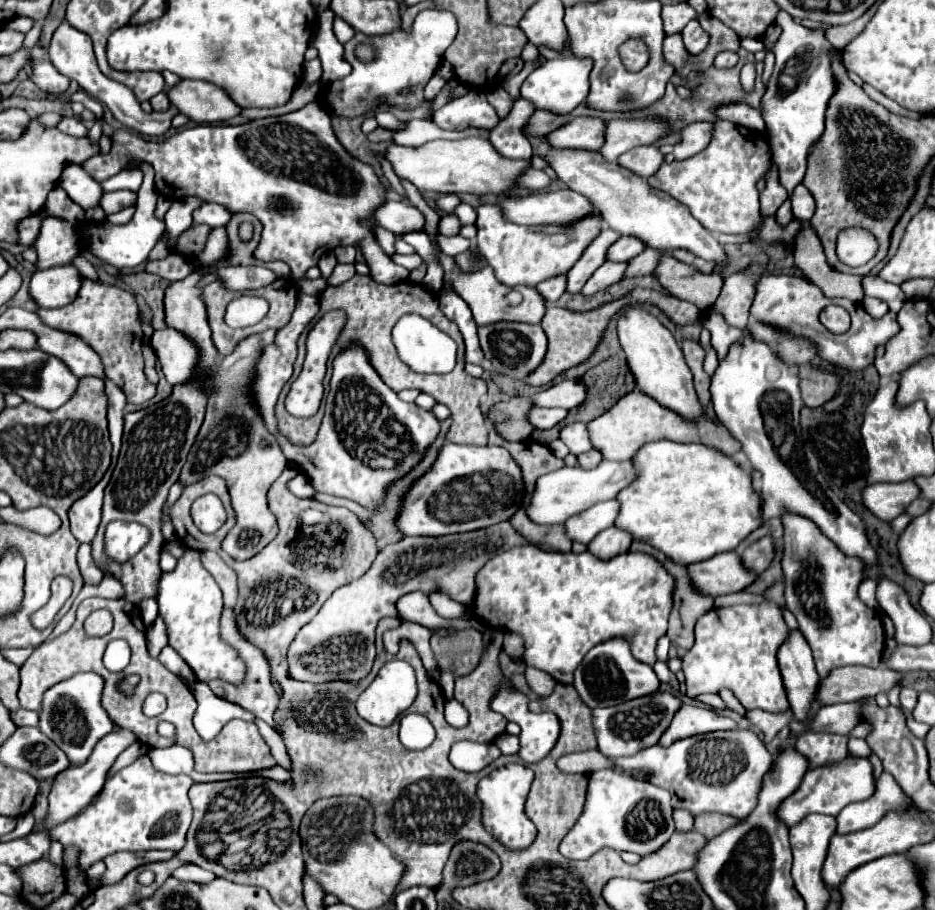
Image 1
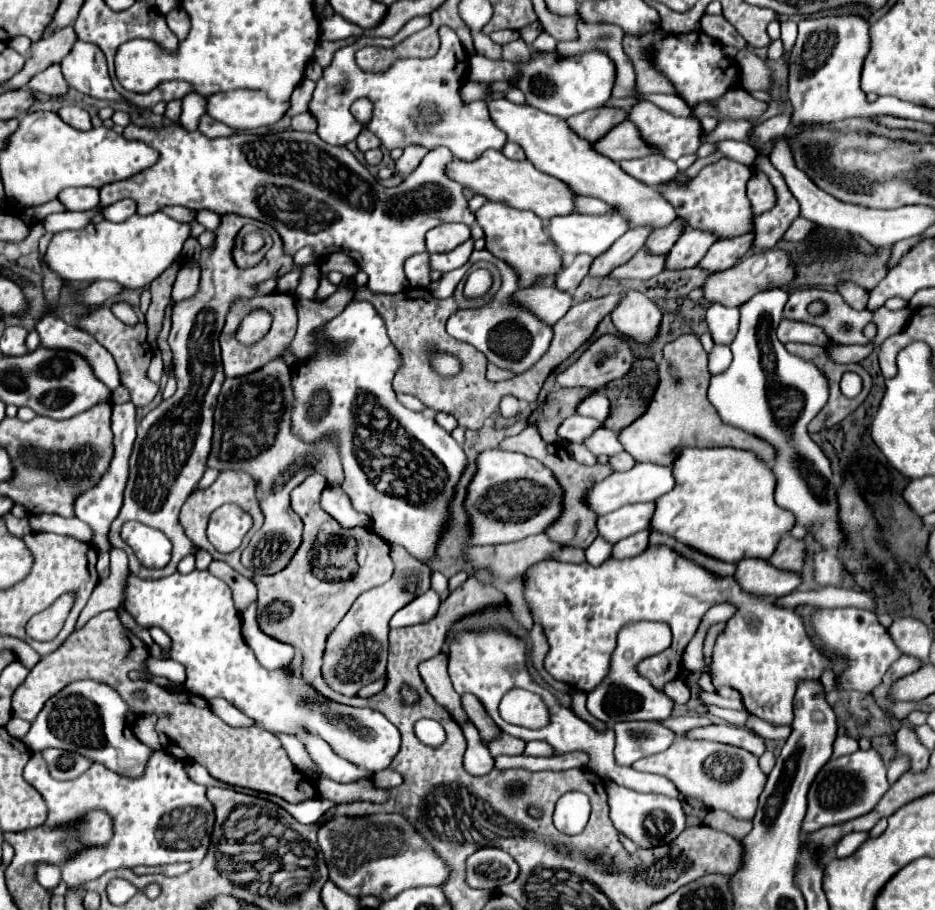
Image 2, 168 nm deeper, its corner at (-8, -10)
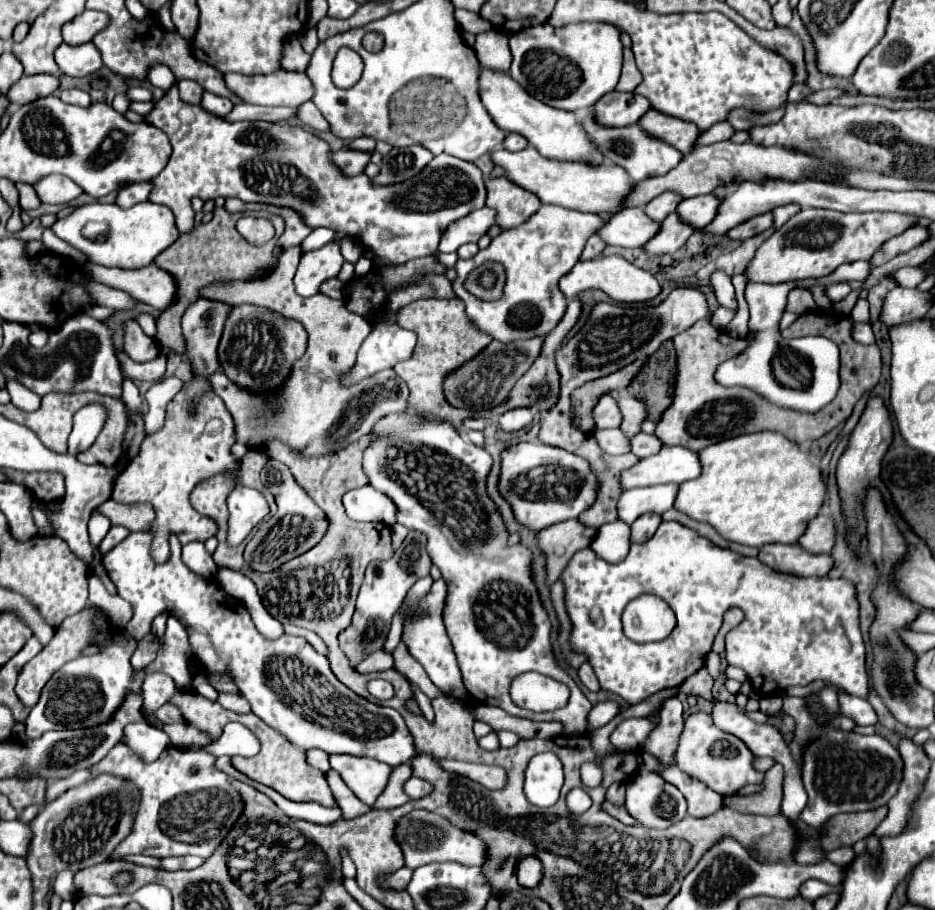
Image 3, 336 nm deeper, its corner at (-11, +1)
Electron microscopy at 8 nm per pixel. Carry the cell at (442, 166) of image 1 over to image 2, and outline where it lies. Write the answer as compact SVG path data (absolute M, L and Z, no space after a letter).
M485 150L473 162L463 162L463 160L453 158L445 166L445 174L453 182L461 184L465 190L471 190L473 194L481 194L491 202L509 204L511 208L517 208L517 210L531 210L541 220L547 220L553 216L563 216L563 214L569 214L575 210L573 208L573 192L569 190L567 184L537 170L529 160L523 160L523 162L509 160L499 150Z

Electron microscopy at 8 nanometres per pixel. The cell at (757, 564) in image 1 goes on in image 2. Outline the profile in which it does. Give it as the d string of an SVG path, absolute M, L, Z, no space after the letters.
M785 536L779 544L773 556L767 560L779 570L787 572L799 572L803 568L803 554L805 554L805 544L803 540L795 540L791 536Z

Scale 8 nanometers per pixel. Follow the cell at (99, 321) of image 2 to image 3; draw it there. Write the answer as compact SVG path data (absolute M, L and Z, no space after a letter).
M128 321L126 325L126 339L124 339L124 345L126 345L126 353L132 361L152 361L154 357L160 355L160 345L158 341L154 341L152 337L148 337L140 325L136 321Z

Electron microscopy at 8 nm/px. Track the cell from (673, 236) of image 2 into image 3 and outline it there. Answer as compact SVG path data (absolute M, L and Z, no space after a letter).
M704 195L704 197L684 199L676 211L694 227L706 227L708 221L712 223L712 219L718 215L718 207L720 201L716 199L716 195Z

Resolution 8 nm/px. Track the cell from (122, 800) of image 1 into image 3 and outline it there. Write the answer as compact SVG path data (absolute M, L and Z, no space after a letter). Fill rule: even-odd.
M116 745L98 765L94 765L92 777L100 773L122 775L132 779L142 793L132 833L116 847L112 857L142 853L160 859L172 855L198 855L208 859L244 813L240 793L232 787L230 777L214 765L214 761L216 757L204 749L192 751L170 745L156 761L146 763L128 749L128 745ZM192 767L196 767L198 773L192 773Z

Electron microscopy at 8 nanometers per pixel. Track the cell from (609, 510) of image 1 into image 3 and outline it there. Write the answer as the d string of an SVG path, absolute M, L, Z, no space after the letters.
M654 485L654 487L638 487L624 491L618 501L618 515L624 523L636 521L636 517L644 513L664 513L674 505L678 495L678 485Z

